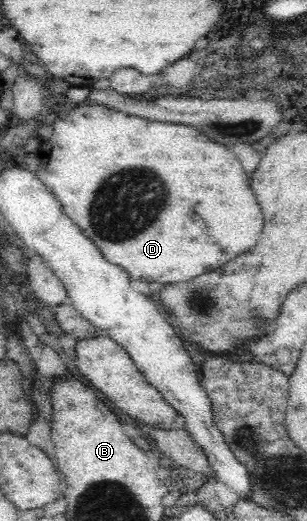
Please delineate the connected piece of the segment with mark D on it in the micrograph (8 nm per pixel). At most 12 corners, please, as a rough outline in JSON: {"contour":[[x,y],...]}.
{"contour":[[105,104],[56,119],[36,175],[131,280],[253,248],[243,166]]}

